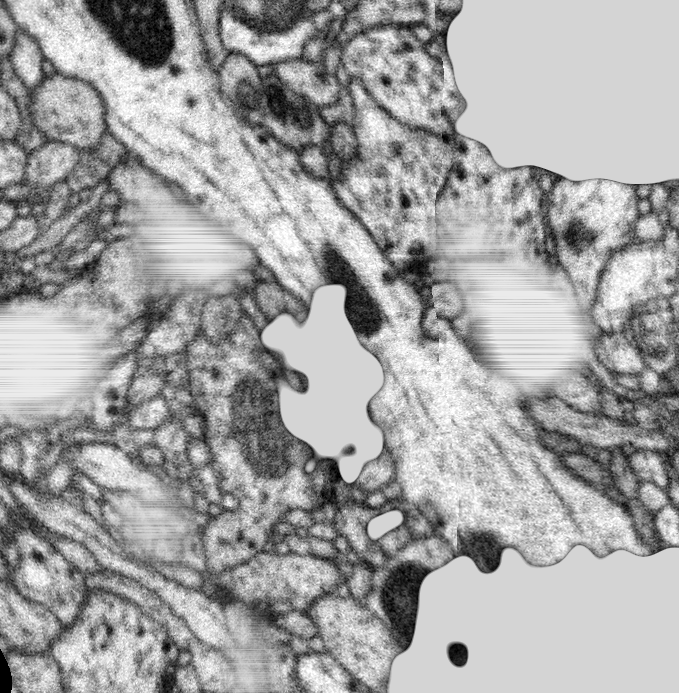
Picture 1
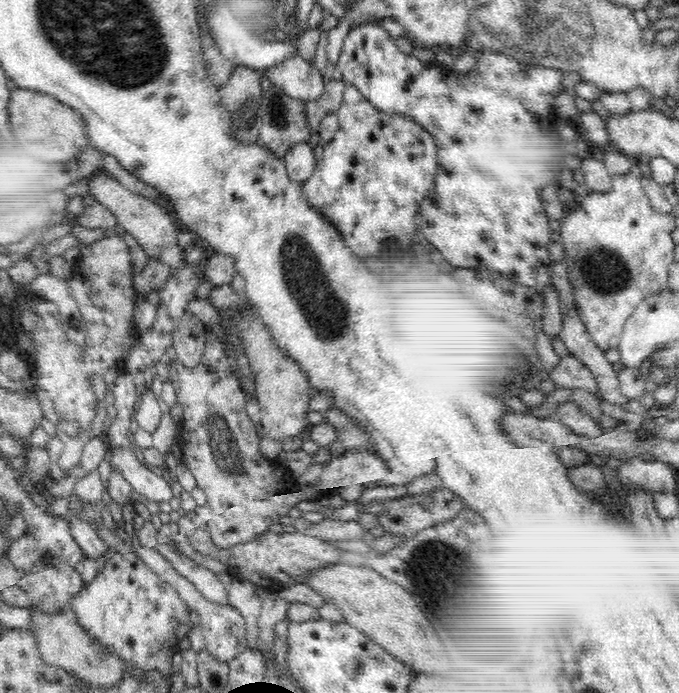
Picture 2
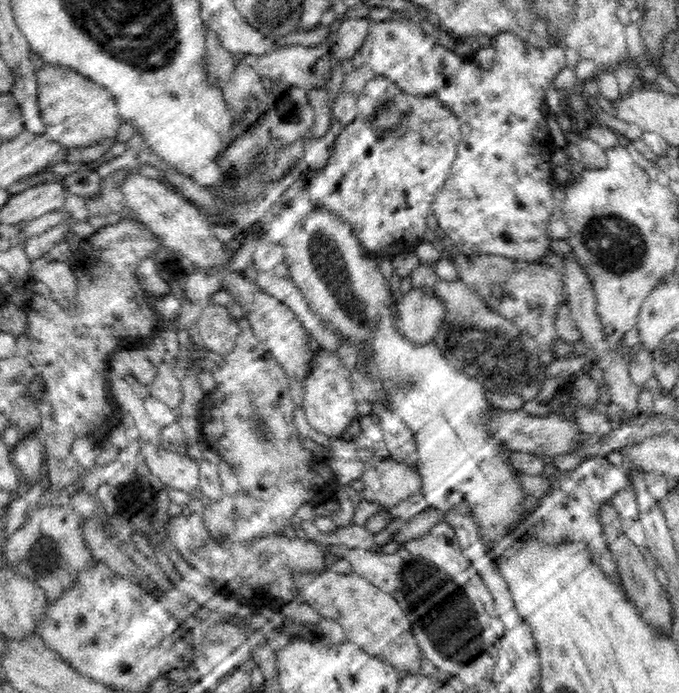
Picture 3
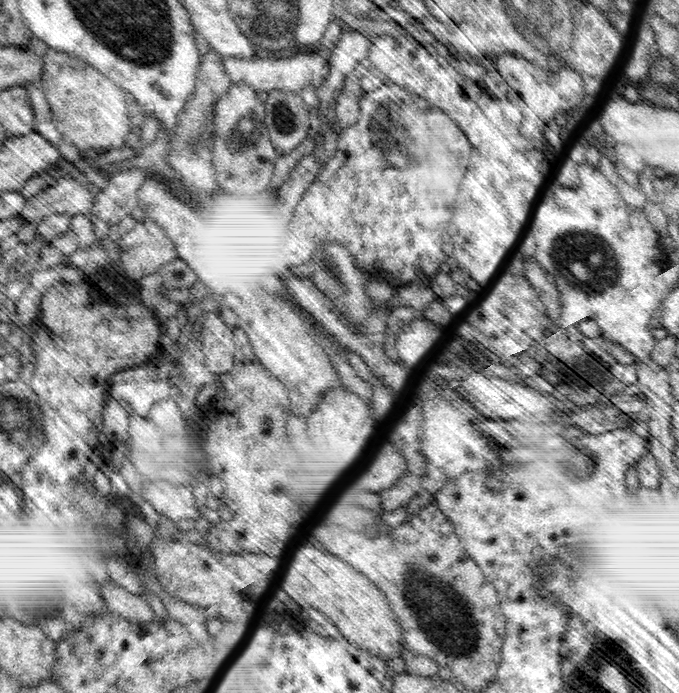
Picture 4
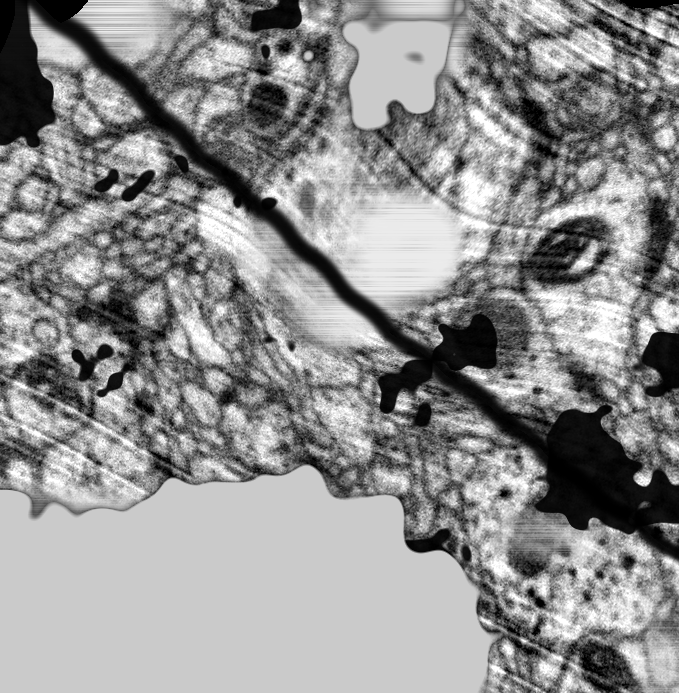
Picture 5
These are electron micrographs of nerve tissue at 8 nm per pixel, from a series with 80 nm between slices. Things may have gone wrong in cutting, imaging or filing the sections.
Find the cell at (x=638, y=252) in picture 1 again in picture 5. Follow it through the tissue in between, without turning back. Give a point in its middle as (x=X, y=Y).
(x=670, y=311)

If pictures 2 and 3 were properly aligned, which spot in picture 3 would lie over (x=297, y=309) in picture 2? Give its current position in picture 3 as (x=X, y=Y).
(x=329, y=301)

